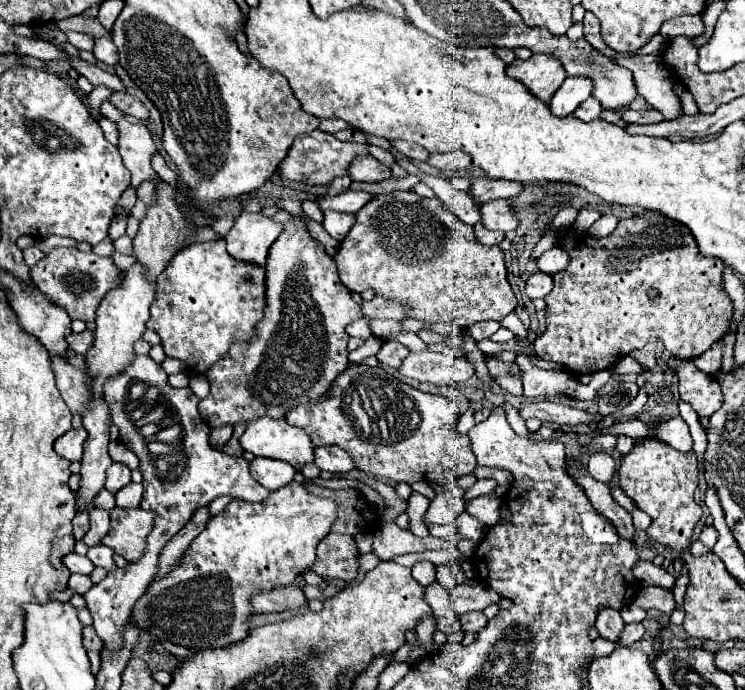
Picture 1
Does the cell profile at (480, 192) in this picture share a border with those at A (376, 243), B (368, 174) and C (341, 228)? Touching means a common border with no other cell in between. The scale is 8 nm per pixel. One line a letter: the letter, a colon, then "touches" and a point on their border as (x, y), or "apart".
A: apart
B: apart
C: apart

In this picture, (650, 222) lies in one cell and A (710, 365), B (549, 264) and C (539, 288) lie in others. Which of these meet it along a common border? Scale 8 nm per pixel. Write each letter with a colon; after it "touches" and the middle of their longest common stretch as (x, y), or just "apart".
A: touches (709, 348)
B: touches (568, 256)
C: touches (552, 286)

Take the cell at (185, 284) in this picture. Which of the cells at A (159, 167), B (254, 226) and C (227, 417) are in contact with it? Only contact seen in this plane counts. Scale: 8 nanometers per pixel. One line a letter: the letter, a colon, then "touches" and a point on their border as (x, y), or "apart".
A: apart
B: touches (239, 259)
C: touches (256, 325)

